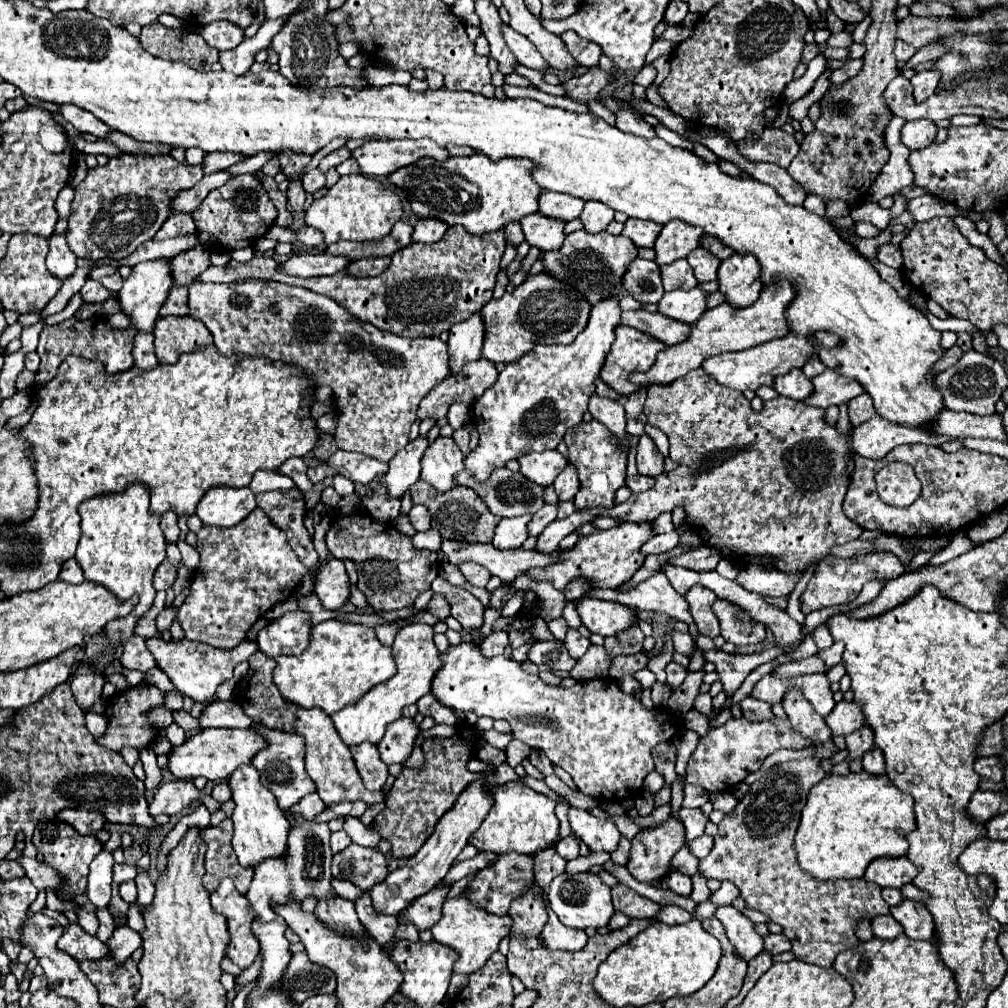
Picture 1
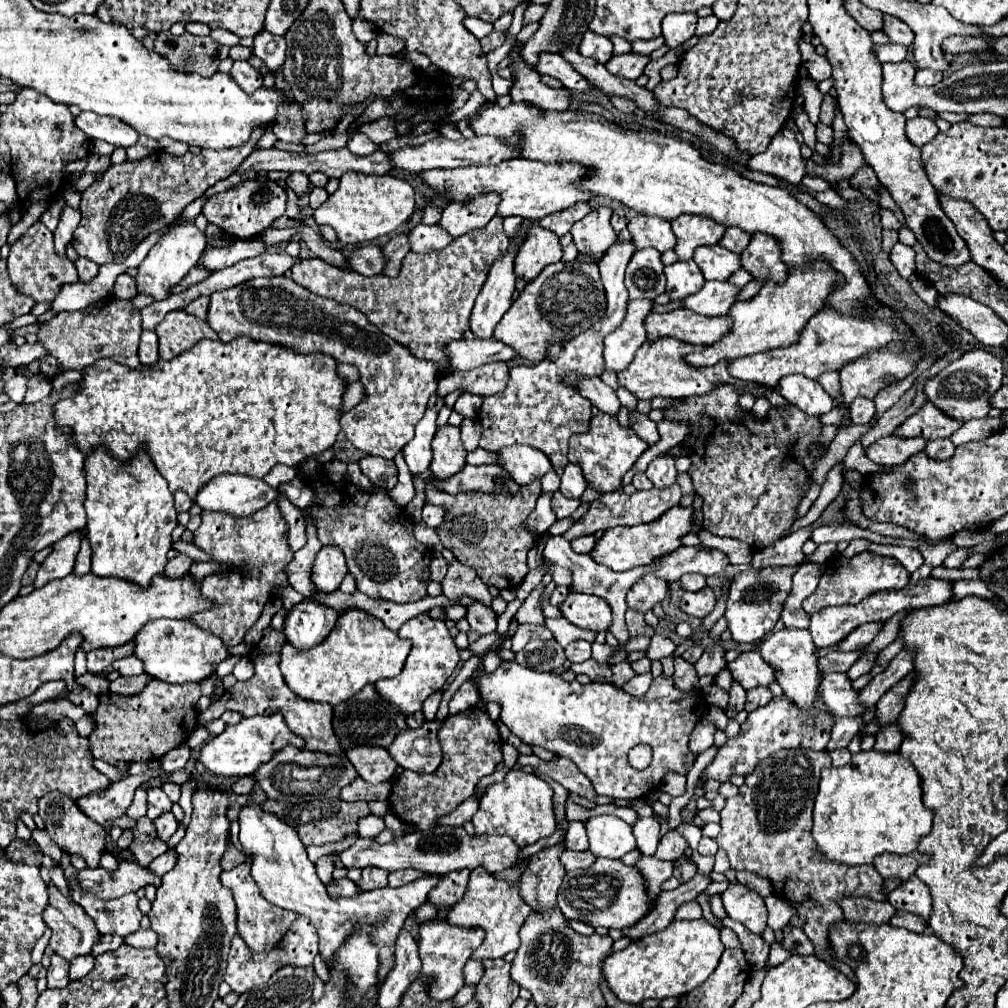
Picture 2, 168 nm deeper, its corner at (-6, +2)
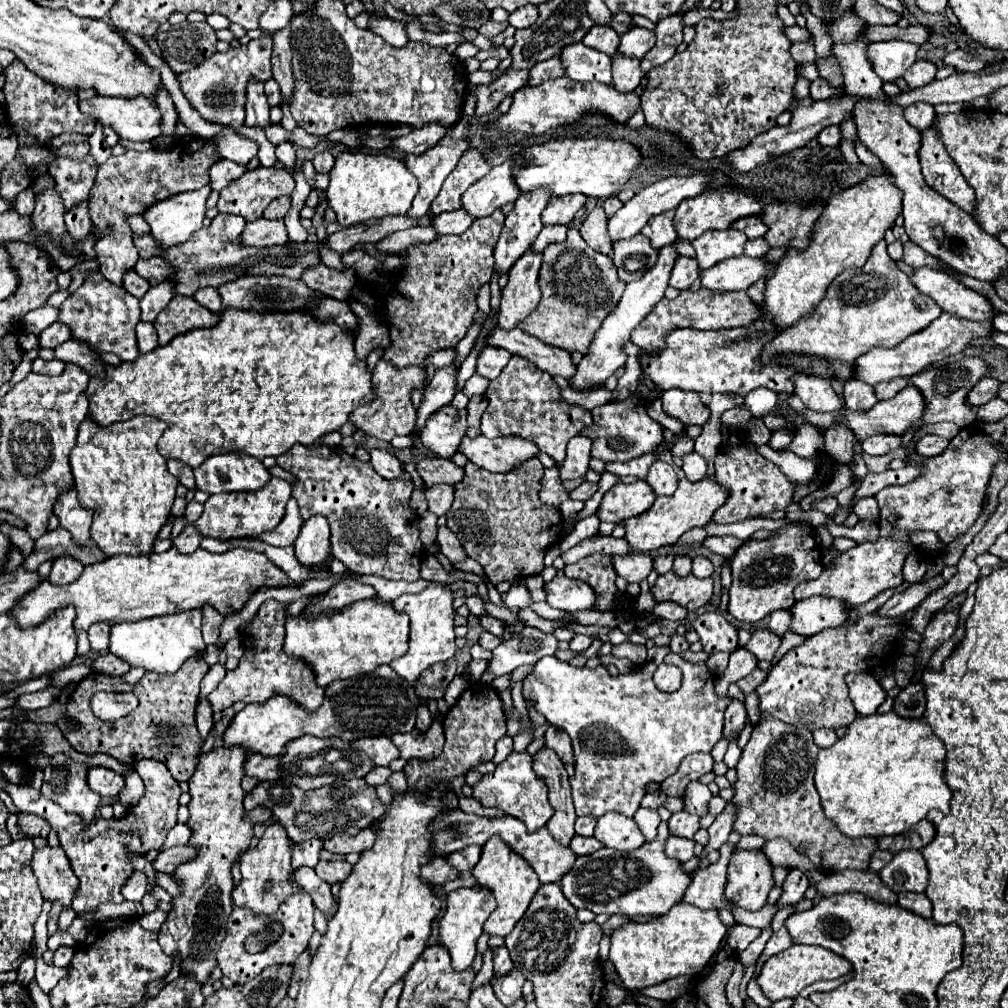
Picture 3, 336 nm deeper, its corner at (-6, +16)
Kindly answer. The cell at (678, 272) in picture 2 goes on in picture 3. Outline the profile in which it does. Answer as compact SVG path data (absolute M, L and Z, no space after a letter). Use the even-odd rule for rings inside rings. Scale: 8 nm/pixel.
M680 256L670 274L670 286L676 290L688 290L698 278L698 262L694 258Z

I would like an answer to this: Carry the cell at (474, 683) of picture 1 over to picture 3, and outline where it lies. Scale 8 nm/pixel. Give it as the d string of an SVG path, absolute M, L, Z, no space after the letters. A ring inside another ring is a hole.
M668 654L664 664L676 664L682 670L682 686L672 692L660 692L654 686L652 672L656 670L654 662L646 662L638 670L628 674L610 676L604 666L598 668L576 668L568 662L560 662L556 656L544 656L534 672L528 674L524 682L524 698L536 702L536 710L546 716L552 726L558 726L568 732L574 750L574 778L570 778L572 798L576 816L594 816L600 818L606 812L620 812L628 818L640 806L640 800L646 794L646 786L656 782L662 784L672 776L680 762L694 752L712 752L714 744L722 738L724 710L730 704L730 698L720 698L714 692L714 674L708 672L704 662L692 664L678 654Z

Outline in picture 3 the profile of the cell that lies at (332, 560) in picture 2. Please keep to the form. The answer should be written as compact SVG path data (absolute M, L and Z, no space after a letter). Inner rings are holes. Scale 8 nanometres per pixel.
M322 514L310 516L300 528L300 536L294 542L294 552L300 564L314 566L332 558L330 554L330 526Z

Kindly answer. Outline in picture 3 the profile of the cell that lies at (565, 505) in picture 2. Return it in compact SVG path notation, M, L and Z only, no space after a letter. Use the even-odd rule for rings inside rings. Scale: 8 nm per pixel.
M582 482L576 490L572 490L570 492L570 498L574 498L574 500L582 500L582 502L586 502L594 492L598 490L598 484L592 484L592 482Z

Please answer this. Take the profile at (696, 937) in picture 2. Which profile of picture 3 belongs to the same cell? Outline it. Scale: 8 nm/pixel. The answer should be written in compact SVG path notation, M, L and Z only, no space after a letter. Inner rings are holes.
M682 902L650 922L628 922L620 926L620 930L612 934L610 960L624 988L640 990L682 974L698 974L716 954L724 936L726 926L720 922L716 910L700 910Z

